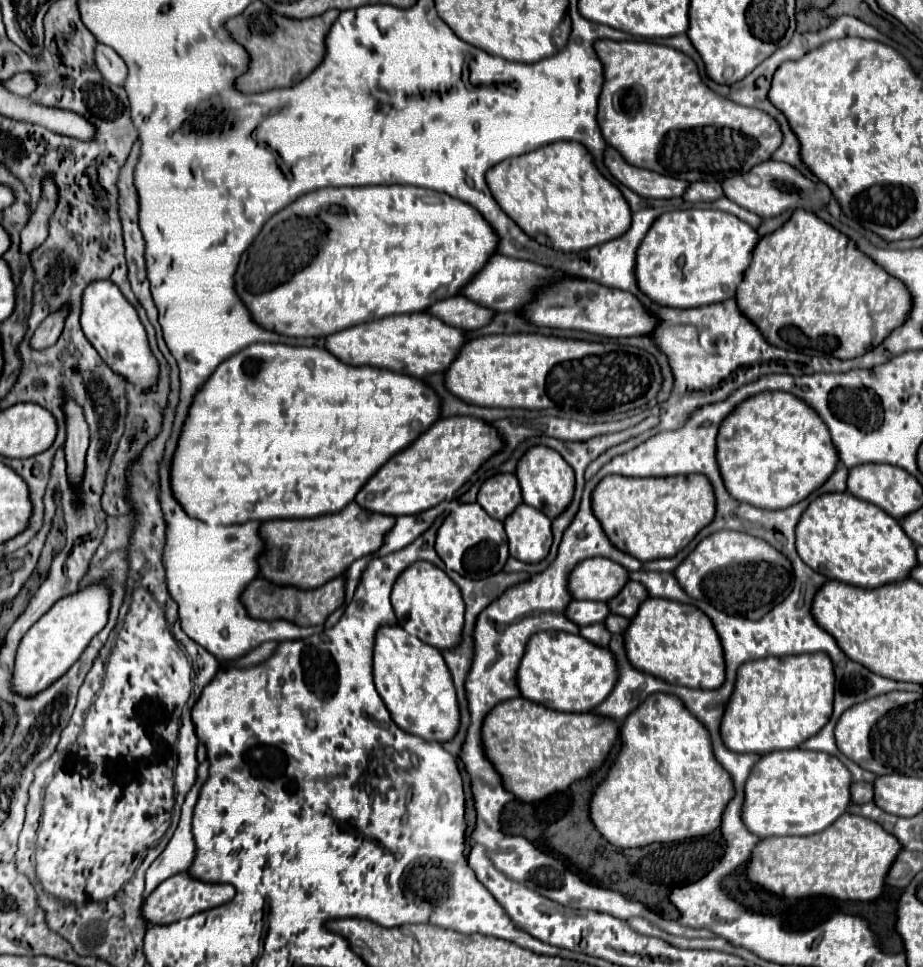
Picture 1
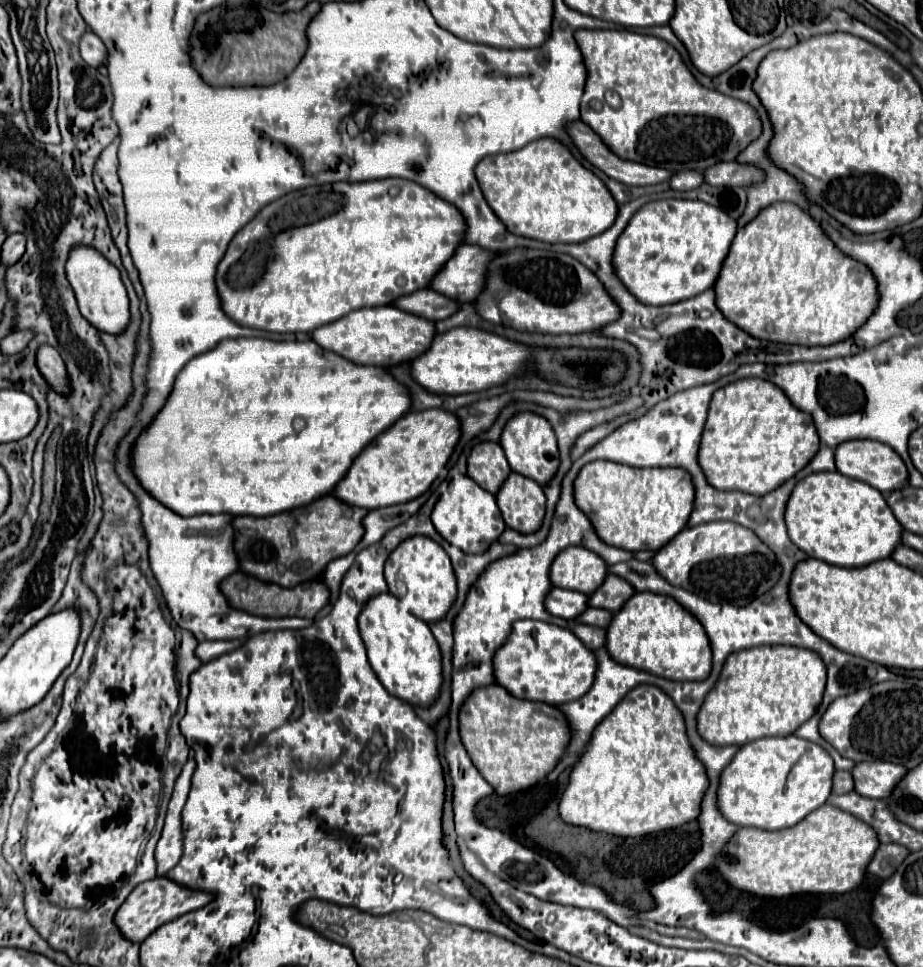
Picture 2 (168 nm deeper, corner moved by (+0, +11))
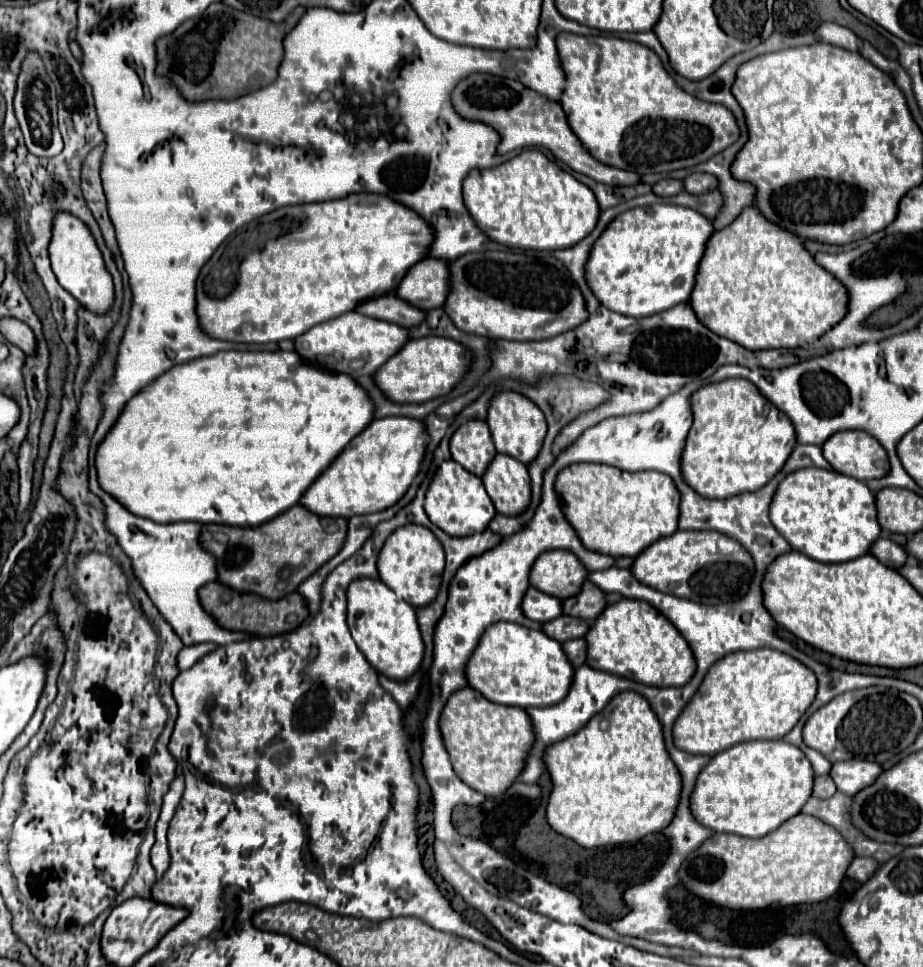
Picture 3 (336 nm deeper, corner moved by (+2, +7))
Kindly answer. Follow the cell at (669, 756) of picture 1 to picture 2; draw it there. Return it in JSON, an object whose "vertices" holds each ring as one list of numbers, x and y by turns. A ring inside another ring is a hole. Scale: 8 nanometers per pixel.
{"vertices":[[637,685,595,727,569,775,559,815,569,825,619,837,639,837,693,821,699,795,705,789,707,777,687,741,683,715,675,711,661,689]]}

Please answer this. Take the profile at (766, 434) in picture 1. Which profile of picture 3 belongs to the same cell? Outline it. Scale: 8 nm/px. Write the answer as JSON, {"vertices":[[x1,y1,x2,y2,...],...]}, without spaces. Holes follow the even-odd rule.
{"vertices":[[745,379,709,383,693,393,691,405,693,427,687,435,681,469,685,481,701,497,727,499,761,489,781,471,789,451,797,445,791,419]]}

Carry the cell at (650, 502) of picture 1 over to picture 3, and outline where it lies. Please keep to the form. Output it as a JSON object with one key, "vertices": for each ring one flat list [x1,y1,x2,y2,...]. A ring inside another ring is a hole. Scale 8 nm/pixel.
{"vertices":[[577,463,565,467,555,481,563,513,583,545,611,557,637,557,651,543,673,535,679,521,681,495,673,479,659,471,629,473,611,465]]}

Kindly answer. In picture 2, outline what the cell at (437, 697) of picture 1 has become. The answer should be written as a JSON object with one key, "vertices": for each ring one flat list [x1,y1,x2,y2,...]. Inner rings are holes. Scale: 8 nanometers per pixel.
{"vertices":[[379,593,375,599,371,597,361,609,357,623,361,639,367,647,369,663,383,687,391,695,411,705,431,705,437,699,443,677,439,645,435,643,429,625,415,617,407,607,403,607,401,601,391,593]]}

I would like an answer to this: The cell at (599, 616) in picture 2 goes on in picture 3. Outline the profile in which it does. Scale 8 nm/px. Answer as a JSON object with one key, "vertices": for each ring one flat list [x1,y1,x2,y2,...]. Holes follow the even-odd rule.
{"vertices":[[561,615,543,625,543,631,553,639,561,639,561,643,577,637,585,637,591,625,585,619,569,619,569,615]]}

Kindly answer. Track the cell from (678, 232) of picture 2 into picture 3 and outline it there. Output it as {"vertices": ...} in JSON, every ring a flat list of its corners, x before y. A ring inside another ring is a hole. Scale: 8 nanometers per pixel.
{"vertices":[[655,203,651,207,635,207,621,213,597,239,593,251,587,261,587,283,597,295,599,303,611,311,629,317,649,317,679,303,689,301,693,291,697,267,701,263,701,255,705,253,705,243,711,239,715,227,713,221,705,215,697,213,691,207]]}

